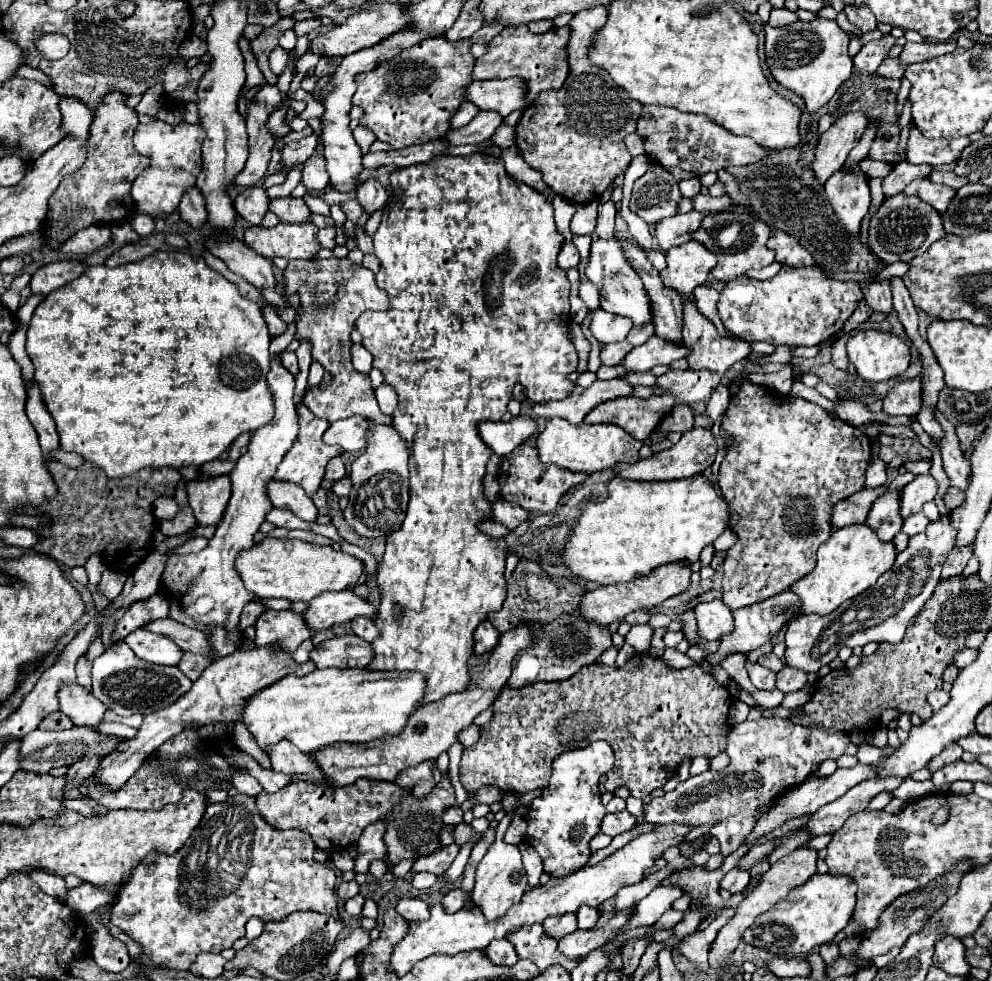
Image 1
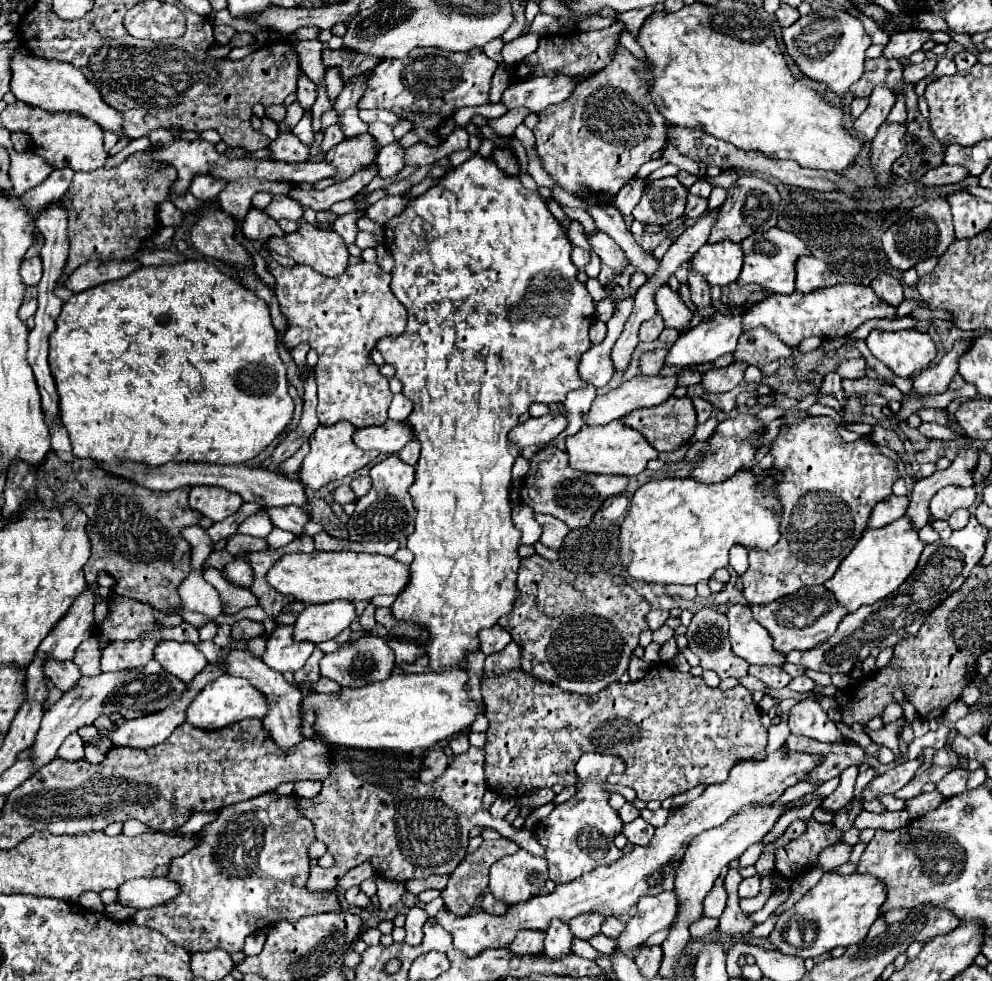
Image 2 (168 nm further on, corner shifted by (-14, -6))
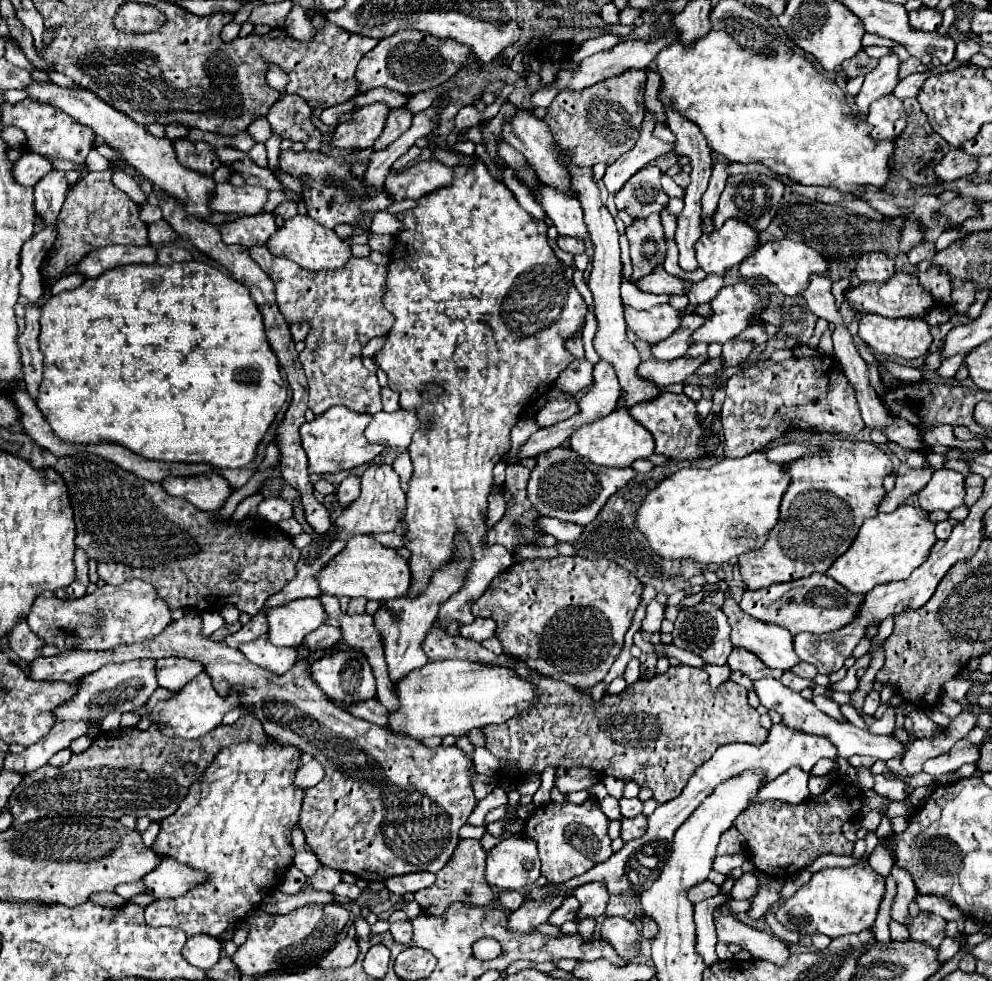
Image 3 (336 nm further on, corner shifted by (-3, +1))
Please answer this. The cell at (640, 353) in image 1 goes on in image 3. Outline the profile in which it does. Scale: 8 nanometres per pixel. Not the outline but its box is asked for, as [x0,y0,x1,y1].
[692,282,760,342]

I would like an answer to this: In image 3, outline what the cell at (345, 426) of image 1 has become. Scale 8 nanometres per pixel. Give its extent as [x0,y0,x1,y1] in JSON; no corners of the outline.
[364,408,420,448]

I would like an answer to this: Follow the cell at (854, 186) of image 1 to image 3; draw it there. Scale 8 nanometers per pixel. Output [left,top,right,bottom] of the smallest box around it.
[866,94,906,140]

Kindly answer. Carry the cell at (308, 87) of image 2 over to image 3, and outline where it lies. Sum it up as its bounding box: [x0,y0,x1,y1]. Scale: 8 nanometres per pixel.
[266,94,324,152]

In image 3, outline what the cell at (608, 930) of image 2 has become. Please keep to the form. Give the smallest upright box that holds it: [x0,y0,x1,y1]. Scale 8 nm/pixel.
[600,918,640,962]

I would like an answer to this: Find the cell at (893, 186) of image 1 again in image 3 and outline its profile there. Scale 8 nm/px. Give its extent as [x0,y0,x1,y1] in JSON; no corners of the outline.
[934,148,976,180]

